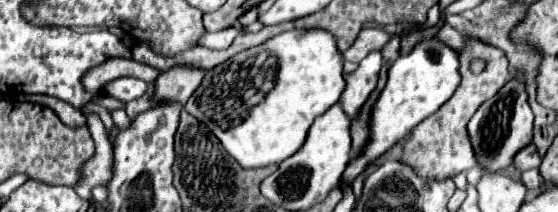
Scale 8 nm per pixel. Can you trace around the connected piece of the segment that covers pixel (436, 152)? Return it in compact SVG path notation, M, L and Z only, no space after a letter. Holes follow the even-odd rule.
M465 39L465 41L467 41L467 49L459 51L461 75L463 75L461 87L455 91L455 95L437 113L433 113L425 121L421 121L411 131L411 137L403 145L401 161L415 167L417 173L421 173L423 177L429 177L429 179L453 177L455 173L467 171L477 163L475 161L475 151L473 151L471 141L469 141L467 123L475 115L479 105L485 103L487 99L491 99L511 77L509 71L507 71L507 65L509 65L507 57L505 57L505 53L501 49L485 45L485 43L477 41L477 39ZM471 59L483 59L485 69L481 73L473 73L471 67L469 67Z

